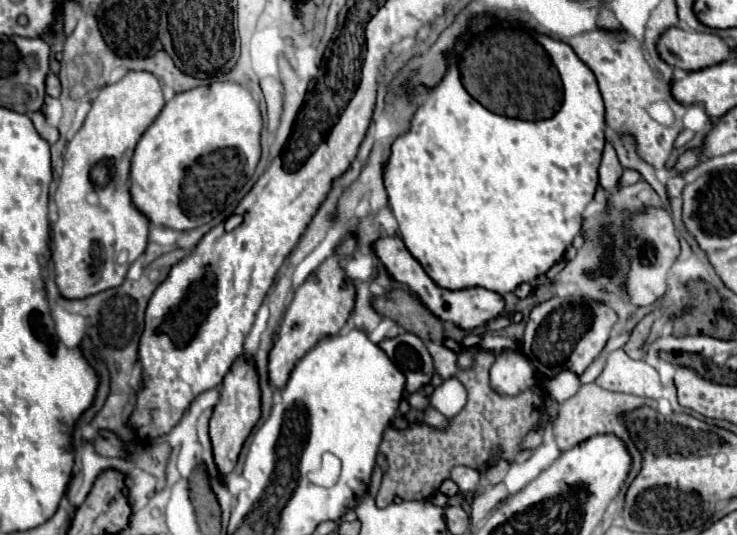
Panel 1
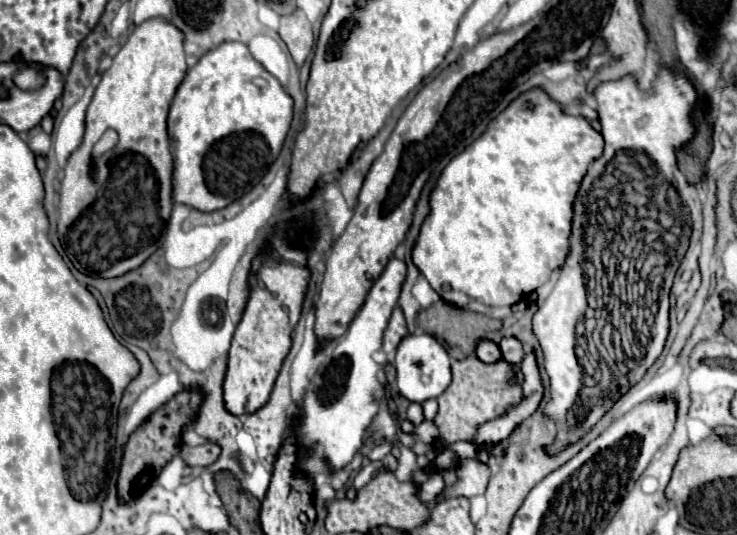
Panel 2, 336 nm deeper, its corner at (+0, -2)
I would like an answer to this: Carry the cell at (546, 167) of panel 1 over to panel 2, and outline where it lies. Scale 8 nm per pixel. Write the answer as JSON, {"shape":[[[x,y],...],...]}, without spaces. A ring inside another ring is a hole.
{"shape":[[[532,89],[524,95],[518,96],[513,100],[498,117],[494,117],[486,131],[474,141],[470,143],[462,153],[458,153],[456,157],[450,159],[450,163],[442,169],[440,177],[436,179],[436,187],[430,193],[430,213],[424,219],[418,239],[414,243],[412,249],[412,261],[414,265],[420,269],[420,273],[426,277],[426,281],[432,285],[432,289],[446,301],[462,307],[468,301],[478,301],[490,307],[502,307],[502,305],[514,305],[518,303],[524,295],[532,293],[536,287],[540,287],[542,283],[546,283],[550,279],[550,273],[562,265],[562,259],[568,253],[568,237],[570,237],[570,223],[572,223],[572,203],[576,197],[576,191],[580,187],[582,177],[588,171],[588,165],[602,155],[604,149],[604,141],[602,135],[592,129],[592,125],[582,117],[582,115],[568,115],[560,105],[556,105],[556,101],[552,101],[552,97],[548,97],[548,93],[544,93],[544,89]]]}

